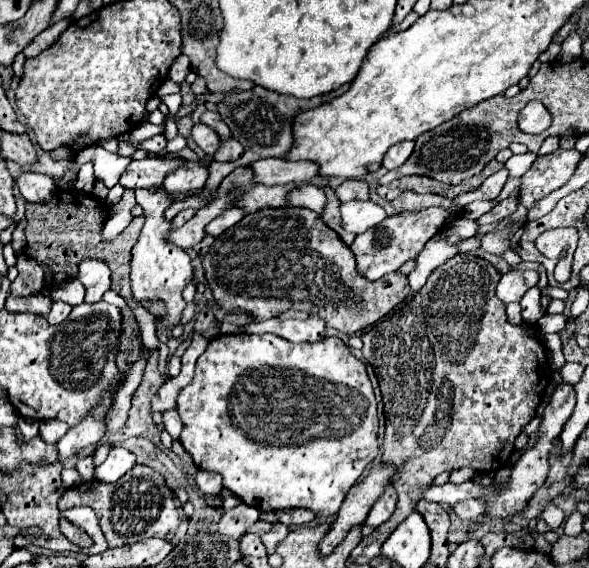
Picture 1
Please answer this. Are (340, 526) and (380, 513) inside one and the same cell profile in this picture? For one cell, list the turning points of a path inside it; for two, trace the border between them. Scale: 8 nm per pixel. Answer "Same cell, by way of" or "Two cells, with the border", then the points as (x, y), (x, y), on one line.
Two cells, with the border (364, 525), (372, 506), (380, 498), (386, 486), (392, 486)

